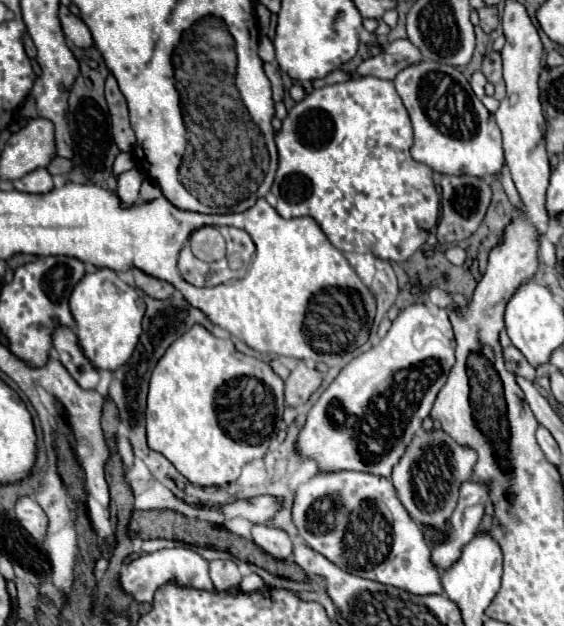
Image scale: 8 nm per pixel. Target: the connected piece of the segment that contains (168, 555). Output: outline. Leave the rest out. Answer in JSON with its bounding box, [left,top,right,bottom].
[119,548,215,604]

